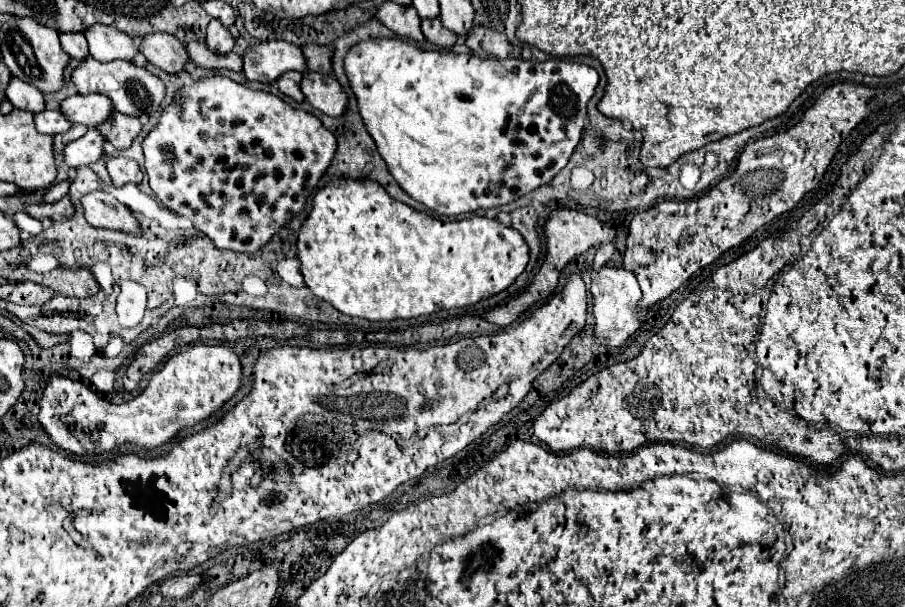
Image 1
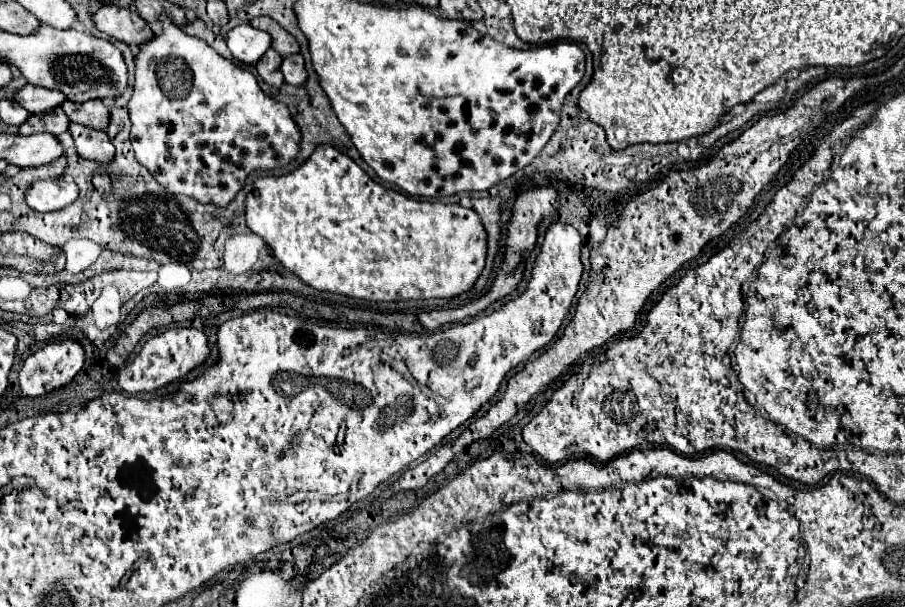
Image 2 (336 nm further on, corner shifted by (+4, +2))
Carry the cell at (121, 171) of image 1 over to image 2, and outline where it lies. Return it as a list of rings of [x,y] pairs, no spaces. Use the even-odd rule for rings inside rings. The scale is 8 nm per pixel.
[[[71,122],[69,132],[75,140],[75,146],[81,158],[97,160],[97,162],[113,160],[115,146],[109,142],[109,136],[105,130],[97,130],[97,128],[89,128],[89,126]]]

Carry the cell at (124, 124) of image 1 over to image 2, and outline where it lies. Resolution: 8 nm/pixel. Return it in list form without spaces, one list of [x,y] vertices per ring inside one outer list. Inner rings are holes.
[[[65,100],[61,108],[65,110],[71,122],[79,122],[83,126],[101,128],[101,130],[109,126],[109,110],[101,100],[87,100],[87,102]]]

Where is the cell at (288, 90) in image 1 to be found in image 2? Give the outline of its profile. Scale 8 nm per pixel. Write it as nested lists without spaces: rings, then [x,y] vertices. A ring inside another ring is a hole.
[[[271,48],[263,54],[263,58],[259,58],[259,62],[257,62],[257,72],[259,72],[259,76],[261,76],[269,86],[279,88],[279,86],[283,84],[283,74],[281,74],[281,70],[279,70],[281,62],[283,62],[283,58],[281,58],[279,54],[275,54],[275,50],[271,50]]]

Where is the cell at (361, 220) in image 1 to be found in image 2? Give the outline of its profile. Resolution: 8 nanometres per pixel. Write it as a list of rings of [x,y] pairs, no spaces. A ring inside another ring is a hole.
[[[321,144],[313,150],[313,154],[293,172],[283,174],[283,176],[263,176],[253,182],[253,190],[245,198],[245,220],[251,232],[261,236],[267,246],[271,248],[273,256],[293,274],[297,274],[305,284],[317,288],[317,290],[327,290],[327,292],[337,292],[353,298],[363,298],[363,300],[373,300],[373,302],[397,302],[397,300],[409,300],[409,298],[451,298],[461,292],[467,292],[473,288],[475,280],[479,278],[485,258],[487,258],[487,232],[483,230],[479,214],[475,210],[467,210],[459,204],[441,204],[441,202],[427,202],[427,200],[415,200],[411,196],[405,196],[401,192],[395,192],[391,188],[385,188],[377,182],[373,182],[349,156],[343,152],[335,150],[329,144]]]

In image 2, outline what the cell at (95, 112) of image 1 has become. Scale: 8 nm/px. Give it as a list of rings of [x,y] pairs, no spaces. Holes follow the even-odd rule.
[[[25,84],[13,94],[13,100],[19,102],[31,114],[43,114],[47,110],[53,110],[55,106],[61,106],[61,102],[65,100],[65,94],[59,90]]]

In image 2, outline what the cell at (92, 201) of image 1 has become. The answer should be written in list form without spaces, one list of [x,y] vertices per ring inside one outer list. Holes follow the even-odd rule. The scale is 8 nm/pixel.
[[[63,174],[57,178],[31,182],[31,186],[25,190],[25,202],[37,212],[53,212],[75,202],[77,194],[77,184],[71,180],[71,176]]]

